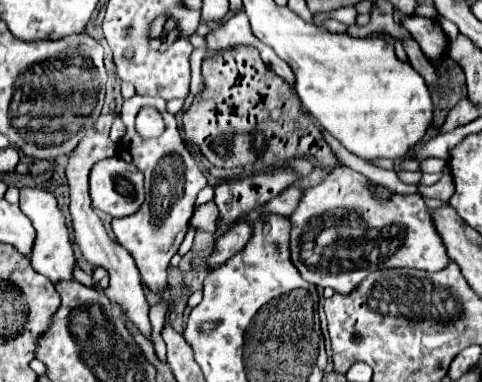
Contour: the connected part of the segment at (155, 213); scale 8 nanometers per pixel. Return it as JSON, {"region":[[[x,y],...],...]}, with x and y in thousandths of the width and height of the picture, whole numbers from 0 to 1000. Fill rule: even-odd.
{"region":[[[276,249],[263,259],[251,280],[251,312],[263,327],[263,353],[247,374],[247,411],[263,427],[276,427],[288,448],[301,458],[301,490],[305,490],[305,521],[297,526],[297,542],[280,563],[234,573],[230,599],[239,610],[243,636],[251,636],[280,678],[284,704],[293,715],[297,746],[313,762],[334,772],[346,762],[346,730],[351,730],[351,683],[371,657],[371,641],[388,610],[392,573],[400,563],[400,531],[409,505],[429,484],[429,463],[417,448],[417,437],[405,427],[396,395],[380,374],[367,317],[355,296],[342,291],[342,264],[330,254],[293,254]],[[293,280],[317,280],[334,296],[342,317],[342,343],[330,359],[297,364],[280,338],[280,306],[293,291]]]}

